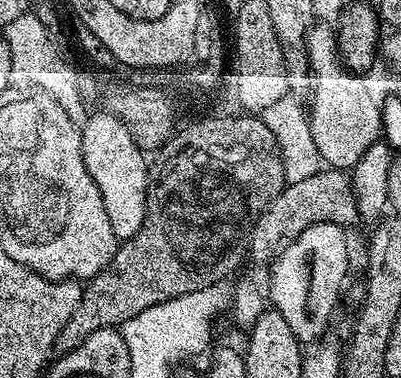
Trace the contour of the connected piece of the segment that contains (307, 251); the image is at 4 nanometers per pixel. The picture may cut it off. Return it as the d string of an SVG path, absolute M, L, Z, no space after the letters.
M333 224L309 226L270 265L270 307L289 322L289 330L293 330L300 345L314 345L328 335L327 323L339 304L339 295L347 280L347 267L351 264L347 257L346 234L342 227Z

